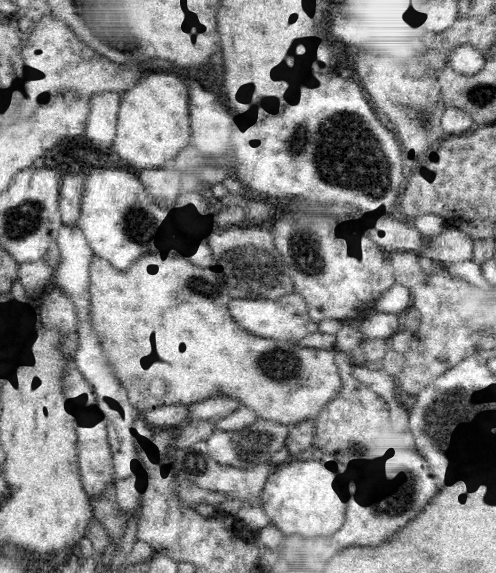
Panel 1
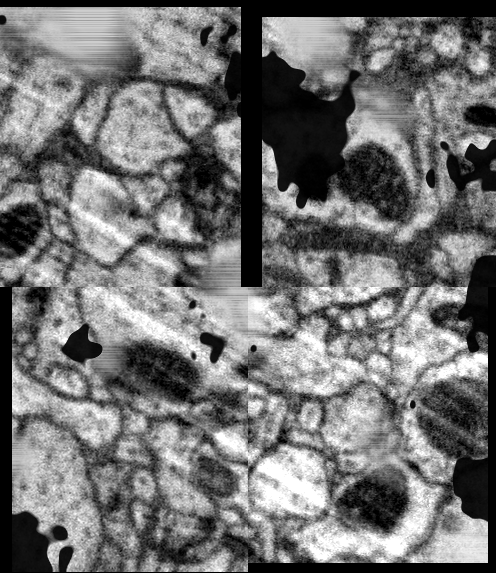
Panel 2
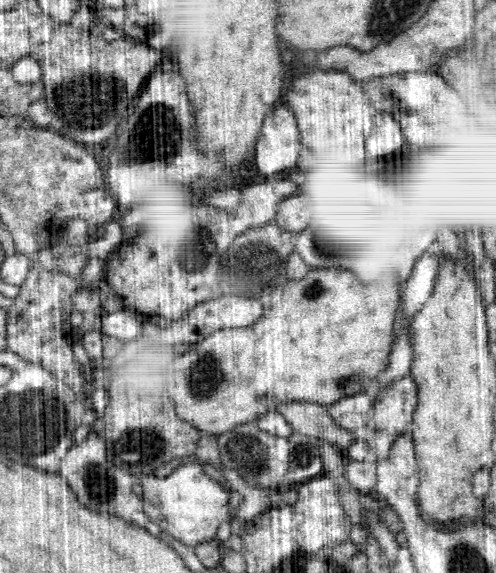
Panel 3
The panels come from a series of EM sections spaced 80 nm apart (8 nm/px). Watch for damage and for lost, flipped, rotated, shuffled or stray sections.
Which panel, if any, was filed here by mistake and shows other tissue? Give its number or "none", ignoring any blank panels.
none

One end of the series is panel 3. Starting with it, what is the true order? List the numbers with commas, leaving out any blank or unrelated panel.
3, 1, 2

